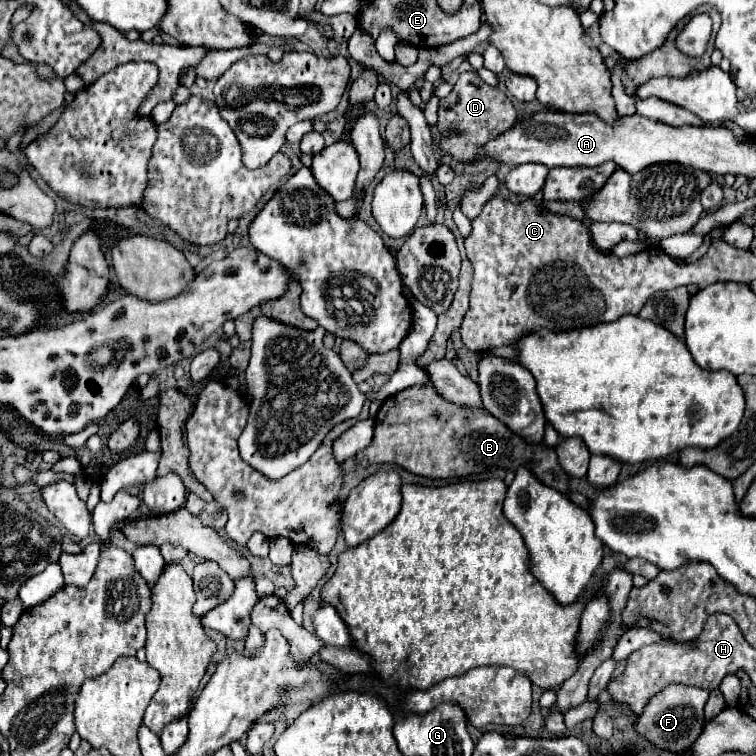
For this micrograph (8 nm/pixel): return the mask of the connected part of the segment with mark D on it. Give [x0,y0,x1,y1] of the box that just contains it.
[437,72,517,162]

